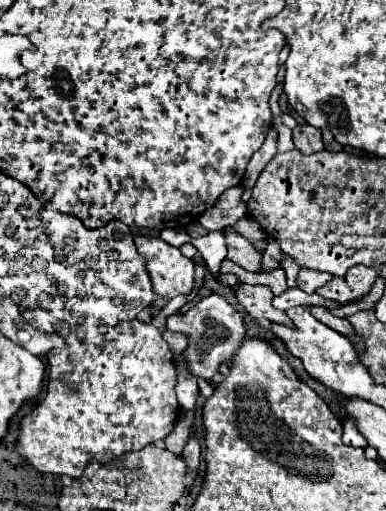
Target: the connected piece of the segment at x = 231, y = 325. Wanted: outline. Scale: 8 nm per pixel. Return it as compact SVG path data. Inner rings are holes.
M221 295L203 297L197 305L193 305L183 315L171 315L165 319L167 331L181 331L189 337L189 345L185 351L185 359L189 363L189 369L207 381L215 377L221 363L229 363L233 353L237 351L241 339L245 337L245 325L243 315L233 309Z

